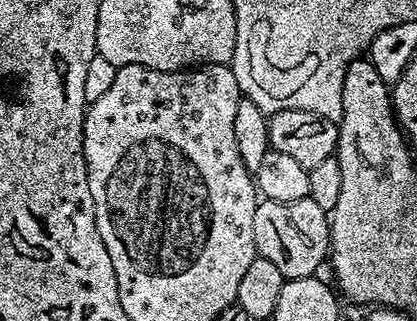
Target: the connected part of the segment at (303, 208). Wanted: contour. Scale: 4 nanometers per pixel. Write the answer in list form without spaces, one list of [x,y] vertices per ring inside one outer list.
[[[304,198],[303,200],[291,200],[290,202],[280,202],[279,200],[261,200],[258,201],[255,208],[255,244],[257,245],[258,255],[267,260],[271,260],[271,264],[275,264],[275,268],[279,268],[279,272],[283,272],[283,276],[288,280],[291,278],[311,278],[318,273],[317,270],[321,265],[326,265],[329,253],[329,220],[330,215],[323,208],[319,208],[319,204],[315,204],[315,200]]]

